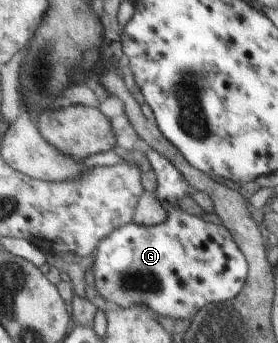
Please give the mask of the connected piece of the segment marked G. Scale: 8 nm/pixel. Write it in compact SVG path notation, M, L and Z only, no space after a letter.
M155 149L145 155L156 175L155 197L164 207L167 219L153 227L125 224L101 240L92 267L95 289L112 307L129 309L143 305L157 317L192 320L201 309L211 304L227 304L243 291L248 261L223 224L203 221L179 209L179 201L191 189L184 174Z

